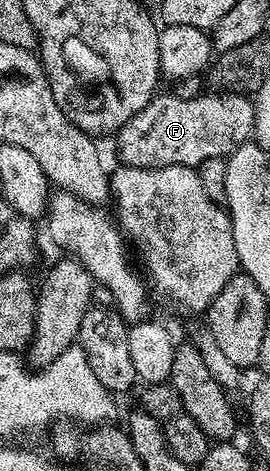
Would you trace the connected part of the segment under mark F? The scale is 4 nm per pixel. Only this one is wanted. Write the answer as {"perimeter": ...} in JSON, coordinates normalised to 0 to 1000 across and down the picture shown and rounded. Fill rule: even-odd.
{"perimeter":[[[615,193],[593,202],[570,202],[452,274],[433,276],[433,325],[444,348],[515,355],[519,359],[585,359],[589,355],[633,355],[637,350],[707,350],[733,355],[756,340],[785,333],[841,335],[874,321],[885,310],[926,297],[941,280],[941,217],[919,204],[885,197],[841,197],[770,206],[748,202],[678,210]]]}

